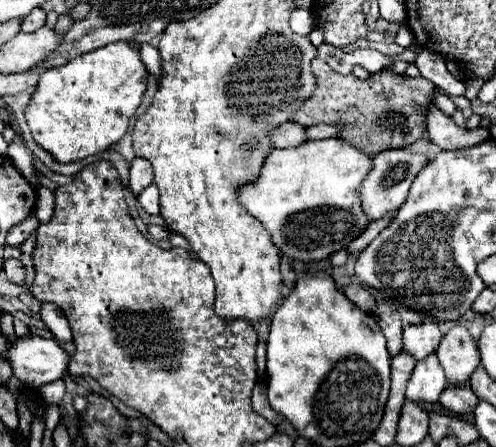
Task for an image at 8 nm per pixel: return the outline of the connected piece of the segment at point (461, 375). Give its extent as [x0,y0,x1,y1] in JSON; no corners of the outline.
[436,324,480,384]

